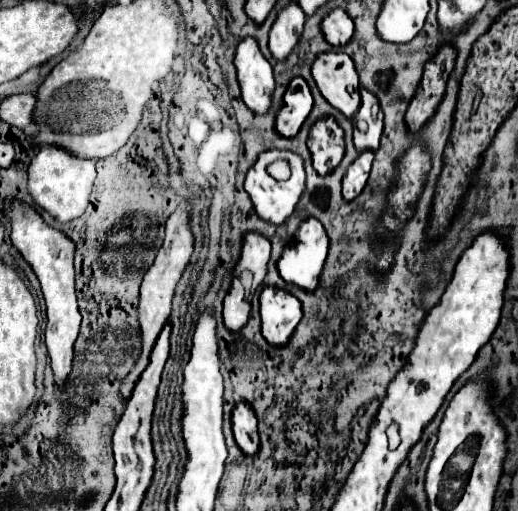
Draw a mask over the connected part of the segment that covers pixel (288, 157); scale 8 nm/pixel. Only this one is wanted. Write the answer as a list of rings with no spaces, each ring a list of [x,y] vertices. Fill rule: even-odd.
[[[265,151],[259,155],[259,159],[255,161],[255,165],[249,169],[247,173],[247,179],[245,179],[245,191],[249,193],[251,201],[253,201],[253,207],[257,211],[257,215],[271,223],[271,225],[283,225],[295,211],[297,203],[301,201],[301,195],[305,193],[305,169],[303,169],[303,159],[297,155],[297,153],[291,153],[291,151]],[[277,159],[285,159],[289,163],[289,179],[287,181],[277,181],[269,175],[267,167],[277,161]]]

